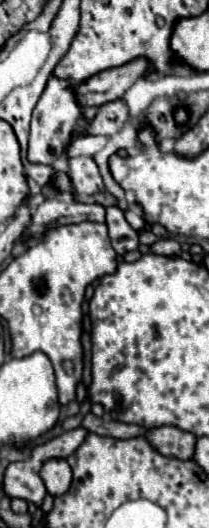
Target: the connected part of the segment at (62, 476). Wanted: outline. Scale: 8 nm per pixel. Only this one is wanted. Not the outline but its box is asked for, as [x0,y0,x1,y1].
[41,458,71,496]

